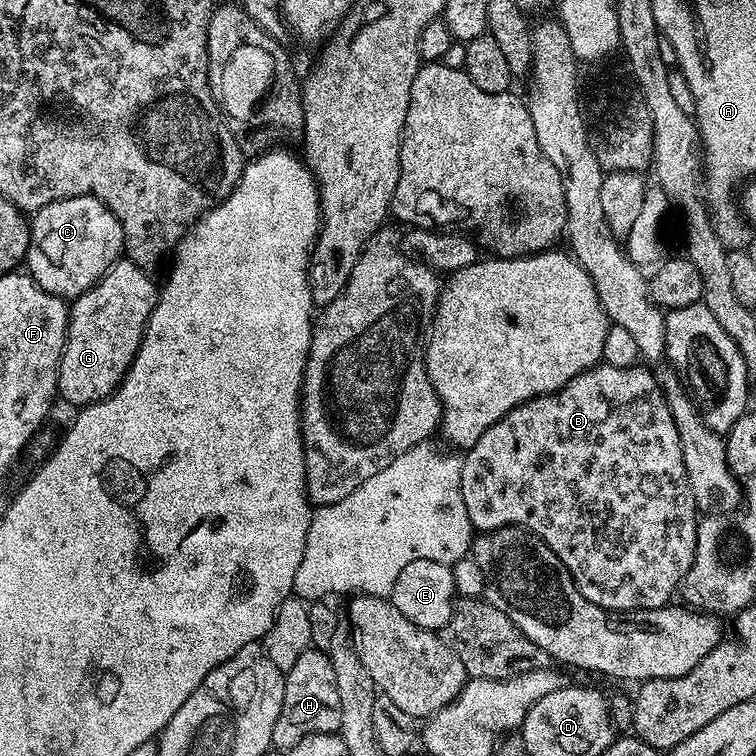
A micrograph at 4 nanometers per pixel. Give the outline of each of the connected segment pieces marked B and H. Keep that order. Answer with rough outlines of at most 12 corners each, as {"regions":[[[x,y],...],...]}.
{"regions":[[[601,362],[462,456],[607,612],[665,607],[698,509],[640,366]],[[310,647],[285,675],[272,748],[339,733],[327,651]]]}

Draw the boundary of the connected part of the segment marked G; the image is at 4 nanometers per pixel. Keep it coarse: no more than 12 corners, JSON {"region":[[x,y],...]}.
{"region":[[121,258],[71,301],[59,399],[124,381],[158,284]]}

